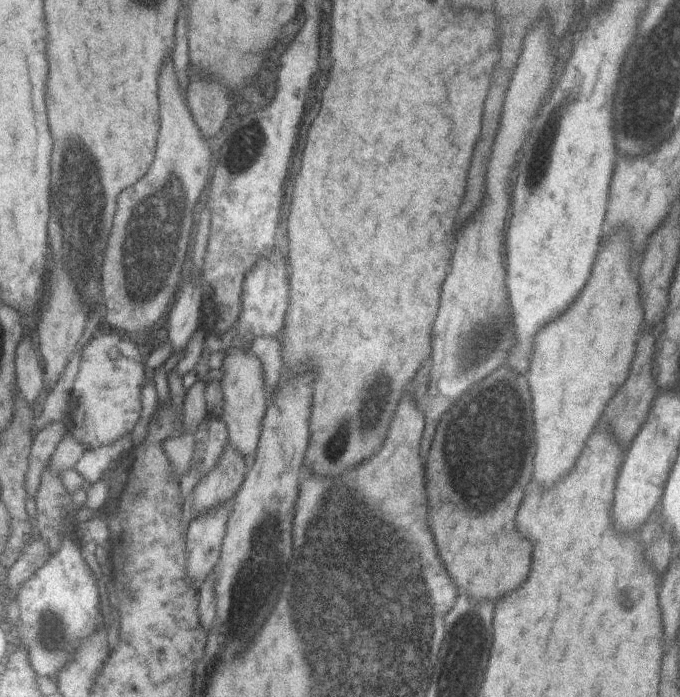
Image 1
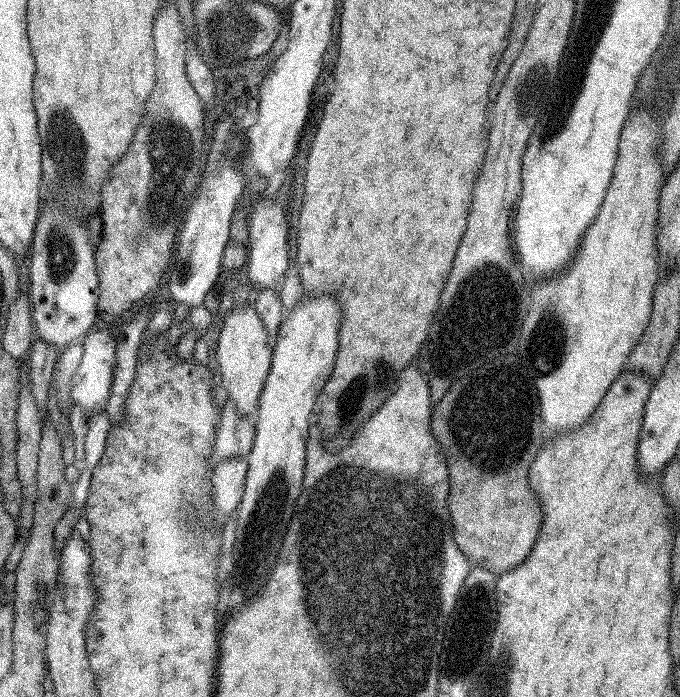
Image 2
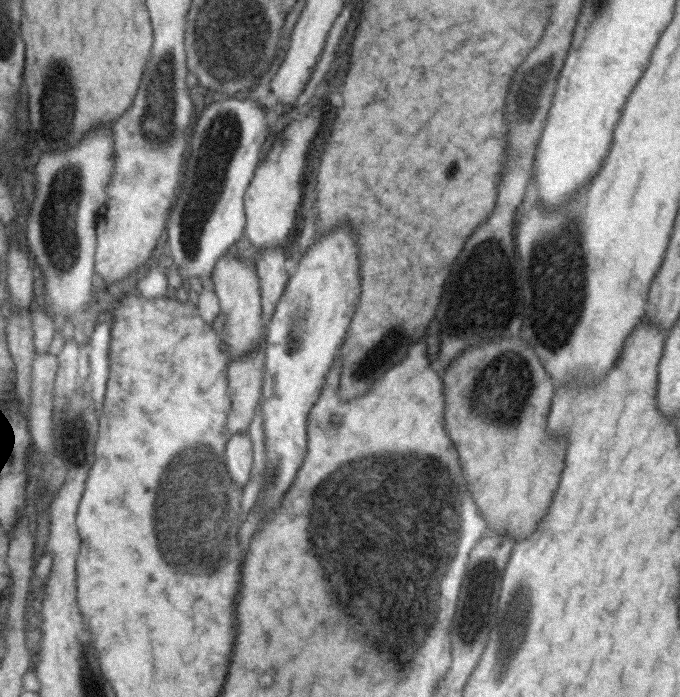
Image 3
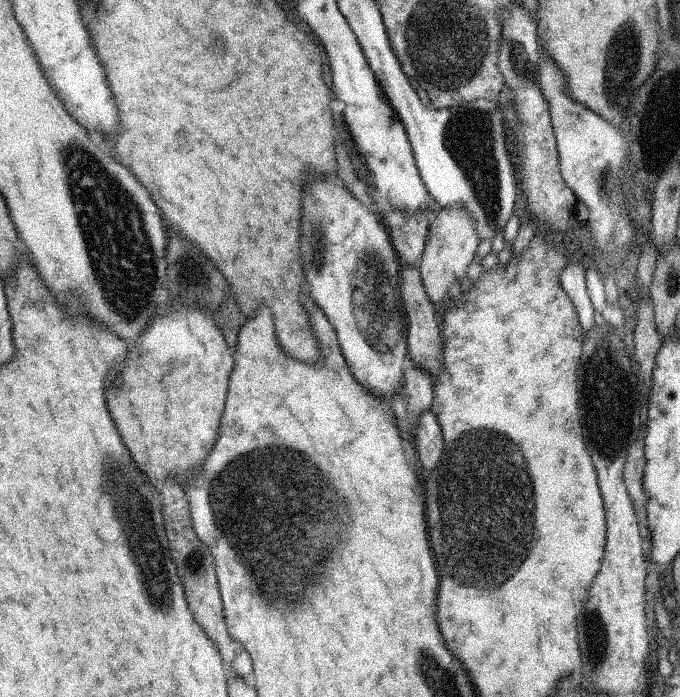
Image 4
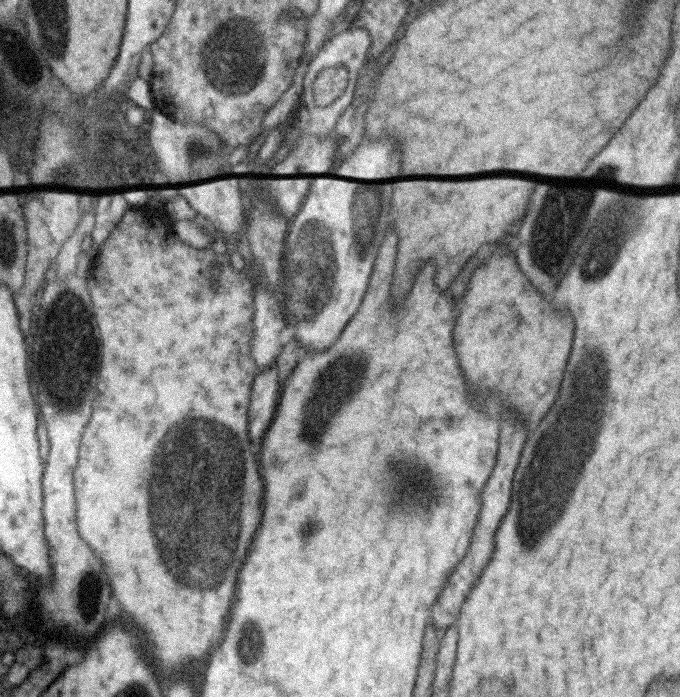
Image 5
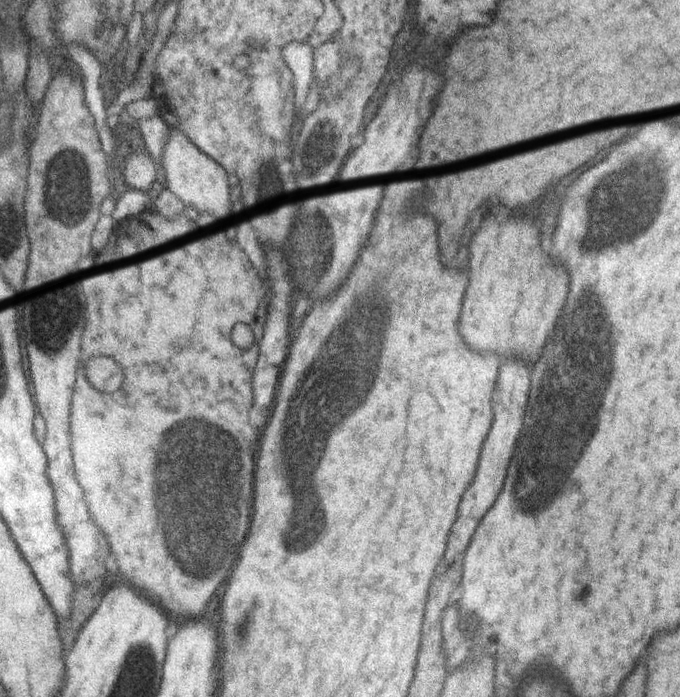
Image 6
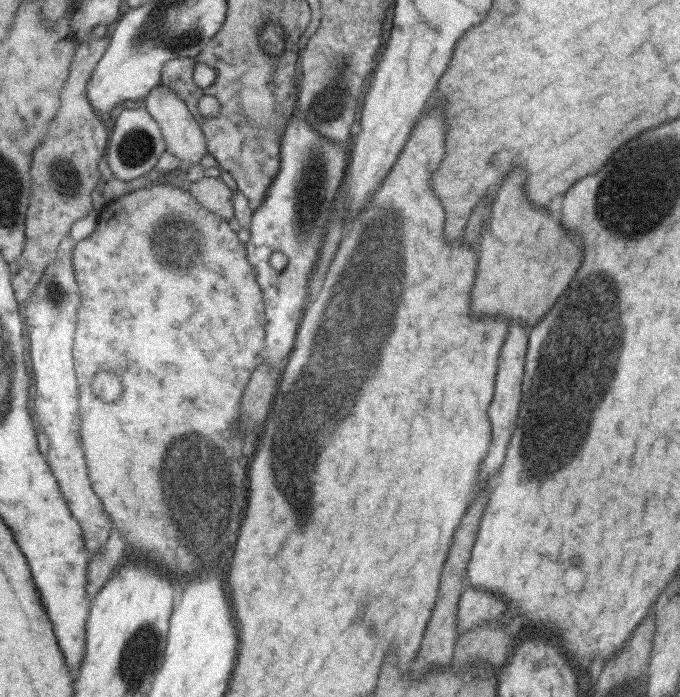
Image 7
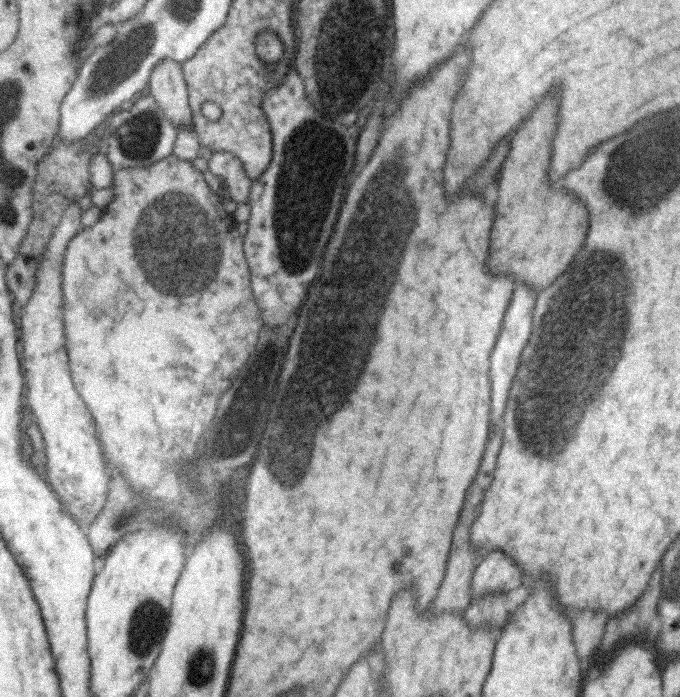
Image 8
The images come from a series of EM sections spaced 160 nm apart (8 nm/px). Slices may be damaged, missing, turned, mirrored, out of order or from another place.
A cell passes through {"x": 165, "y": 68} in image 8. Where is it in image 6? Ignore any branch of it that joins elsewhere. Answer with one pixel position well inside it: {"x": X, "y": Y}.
{"x": 198, "y": 180}

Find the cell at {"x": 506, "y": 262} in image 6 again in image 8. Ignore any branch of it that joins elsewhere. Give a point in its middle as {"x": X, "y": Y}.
{"x": 537, "y": 231}

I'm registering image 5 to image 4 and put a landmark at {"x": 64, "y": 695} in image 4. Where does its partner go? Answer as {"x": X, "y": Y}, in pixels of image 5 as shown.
{"x": 615, "y": 693}

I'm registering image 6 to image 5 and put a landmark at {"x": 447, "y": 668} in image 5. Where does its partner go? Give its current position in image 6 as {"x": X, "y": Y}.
{"x": 446, "y": 667}

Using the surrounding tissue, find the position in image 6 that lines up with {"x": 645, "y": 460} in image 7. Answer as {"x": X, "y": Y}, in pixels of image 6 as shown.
{"x": 643, "y": 454}

